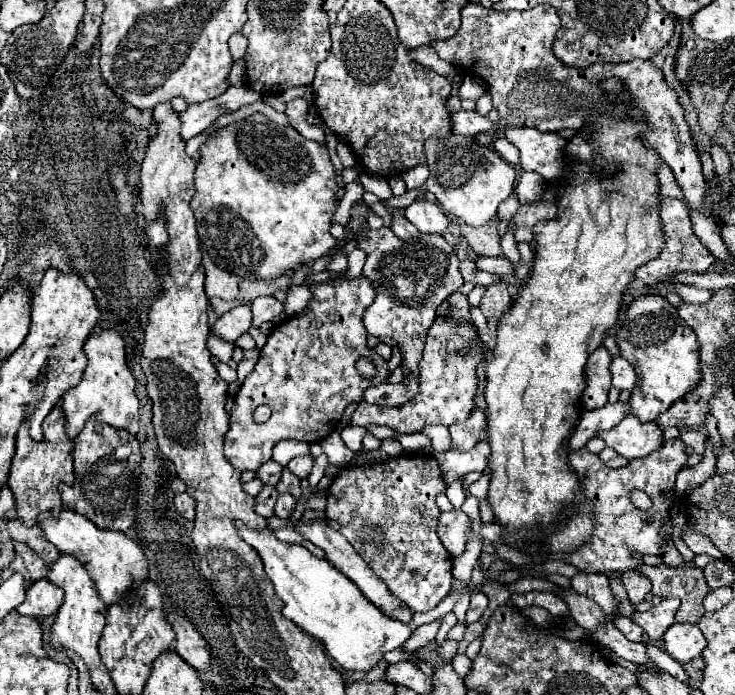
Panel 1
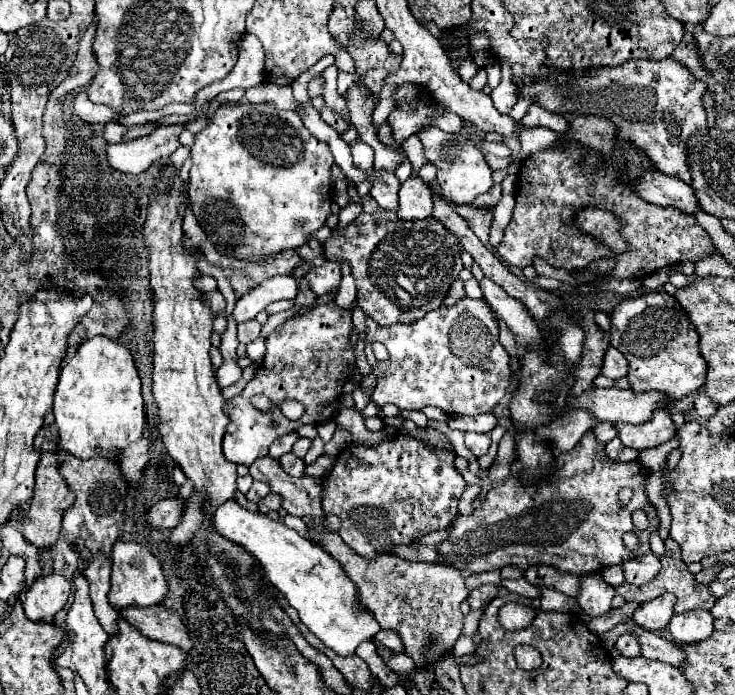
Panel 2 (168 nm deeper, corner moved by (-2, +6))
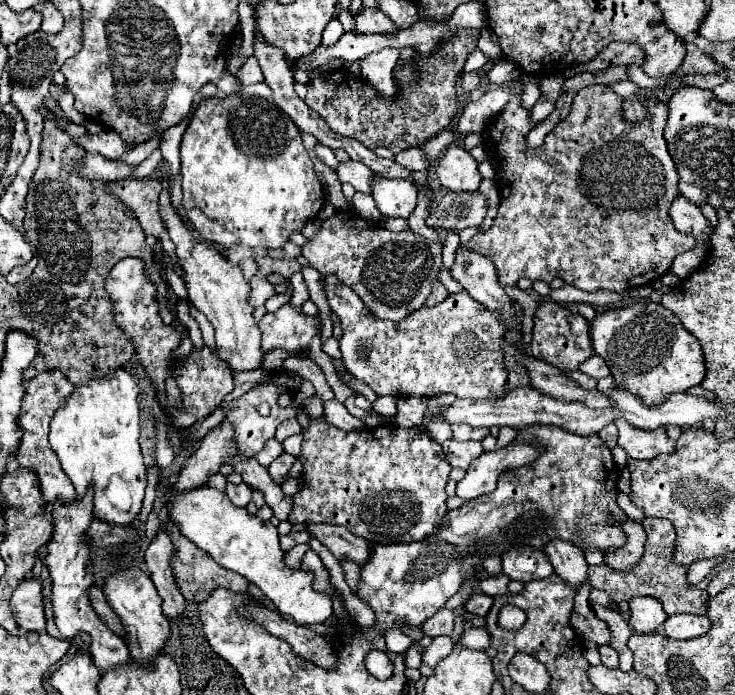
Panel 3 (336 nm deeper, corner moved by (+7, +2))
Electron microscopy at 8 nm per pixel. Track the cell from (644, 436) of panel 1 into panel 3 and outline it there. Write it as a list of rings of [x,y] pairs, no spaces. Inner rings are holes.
[[[616,420],[618,426],[618,446],[626,450],[630,458],[652,460],[658,454],[670,454],[676,448],[676,442],[666,436],[664,428],[656,428],[652,432],[630,426],[626,420]]]

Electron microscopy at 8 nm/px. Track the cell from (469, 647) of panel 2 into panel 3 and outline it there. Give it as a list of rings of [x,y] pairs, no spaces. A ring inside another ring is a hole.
[[[470,628],[458,638],[458,644],[464,644],[466,648],[478,648],[478,650],[484,650],[484,642],[490,642],[488,632],[484,628]]]

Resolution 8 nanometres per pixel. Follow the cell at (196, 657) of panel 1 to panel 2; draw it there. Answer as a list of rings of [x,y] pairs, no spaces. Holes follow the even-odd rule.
[[[163,604],[153,608],[125,608],[119,614],[143,636],[149,636],[157,642],[179,646],[185,652],[191,650],[191,640],[185,624],[181,624],[181,618],[175,612],[169,612]]]

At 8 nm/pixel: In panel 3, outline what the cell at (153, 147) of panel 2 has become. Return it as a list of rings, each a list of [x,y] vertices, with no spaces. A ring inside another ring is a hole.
[[[86,154],[84,164],[80,166],[78,174],[82,174],[88,180],[106,180],[106,182],[116,182],[116,180],[126,180],[132,176],[136,166],[130,166],[122,160],[108,160],[104,156],[96,154]]]

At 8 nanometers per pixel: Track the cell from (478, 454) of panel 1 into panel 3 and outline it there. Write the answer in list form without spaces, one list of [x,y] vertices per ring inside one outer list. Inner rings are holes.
[[[450,438],[450,440],[446,440],[444,444],[442,444],[442,448],[444,448],[444,454],[446,454],[446,458],[448,458],[448,462],[452,464],[452,466],[458,466],[458,468],[468,468],[470,466],[470,462],[472,460],[476,460],[484,450],[482,450],[482,446],[480,446],[480,442],[458,442],[458,440],[454,440],[454,438]]]

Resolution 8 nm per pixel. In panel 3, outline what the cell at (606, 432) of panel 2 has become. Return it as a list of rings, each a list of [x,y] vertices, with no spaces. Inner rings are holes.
[[[608,424],[606,428],[602,428],[602,430],[598,432],[598,436],[600,436],[600,440],[604,440],[604,444],[606,444],[608,448],[614,448],[614,446],[616,446],[616,440],[618,440],[618,430],[616,430],[614,424]]]

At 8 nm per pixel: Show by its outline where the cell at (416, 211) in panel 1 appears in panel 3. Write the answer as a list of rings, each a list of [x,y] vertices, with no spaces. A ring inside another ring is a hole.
[[[376,174],[372,182],[372,196],[384,216],[408,218],[416,208],[416,194],[412,180],[390,180]]]

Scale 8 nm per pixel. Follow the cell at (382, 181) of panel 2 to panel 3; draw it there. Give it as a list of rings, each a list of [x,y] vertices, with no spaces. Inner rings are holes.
[[[350,160],[346,164],[340,164],[336,172],[338,172],[340,182],[352,184],[356,188],[356,192],[364,192],[364,194],[372,192],[372,176],[374,176],[374,172],[366,164]]]

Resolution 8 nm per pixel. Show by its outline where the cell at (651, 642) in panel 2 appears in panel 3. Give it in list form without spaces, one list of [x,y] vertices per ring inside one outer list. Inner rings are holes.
[[[572,614],[570,616],[570,626],[584,640],[592,640],[596,644],[610,644],[610,640],[612,640],[608,624],[600,618],[582,618],[582,616]]]

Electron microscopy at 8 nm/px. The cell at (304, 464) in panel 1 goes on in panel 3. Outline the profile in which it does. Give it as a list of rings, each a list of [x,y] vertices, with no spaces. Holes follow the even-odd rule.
[[[294,434],[294,436],[286,438],[282,442],[282,446],[284,446],[284,452],[288,452],[292,456],[300,456],[300,452],[302,452],[302,434]]]

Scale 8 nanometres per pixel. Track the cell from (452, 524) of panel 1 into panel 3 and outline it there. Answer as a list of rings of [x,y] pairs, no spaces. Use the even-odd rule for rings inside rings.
[[[310,524],[308,532],[312,532],[337,560],[351,559],[364,564],[368,556],[372,556],[372,542],[360,536],[354,536],[347,528],[330,526],[330,524]]]

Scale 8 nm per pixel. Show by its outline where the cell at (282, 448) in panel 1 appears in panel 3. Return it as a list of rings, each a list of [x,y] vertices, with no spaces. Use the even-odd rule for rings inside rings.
[[[270,438],[270,440],[266,442],[266,446],[258,452],[256,460],[258,460],[262,466],[270,466],[270,462],[272,462],[274,458],[278,458],[282,452],[284,452],[284,450],[282,450],[282,444],[280,444],[276,438]]]

